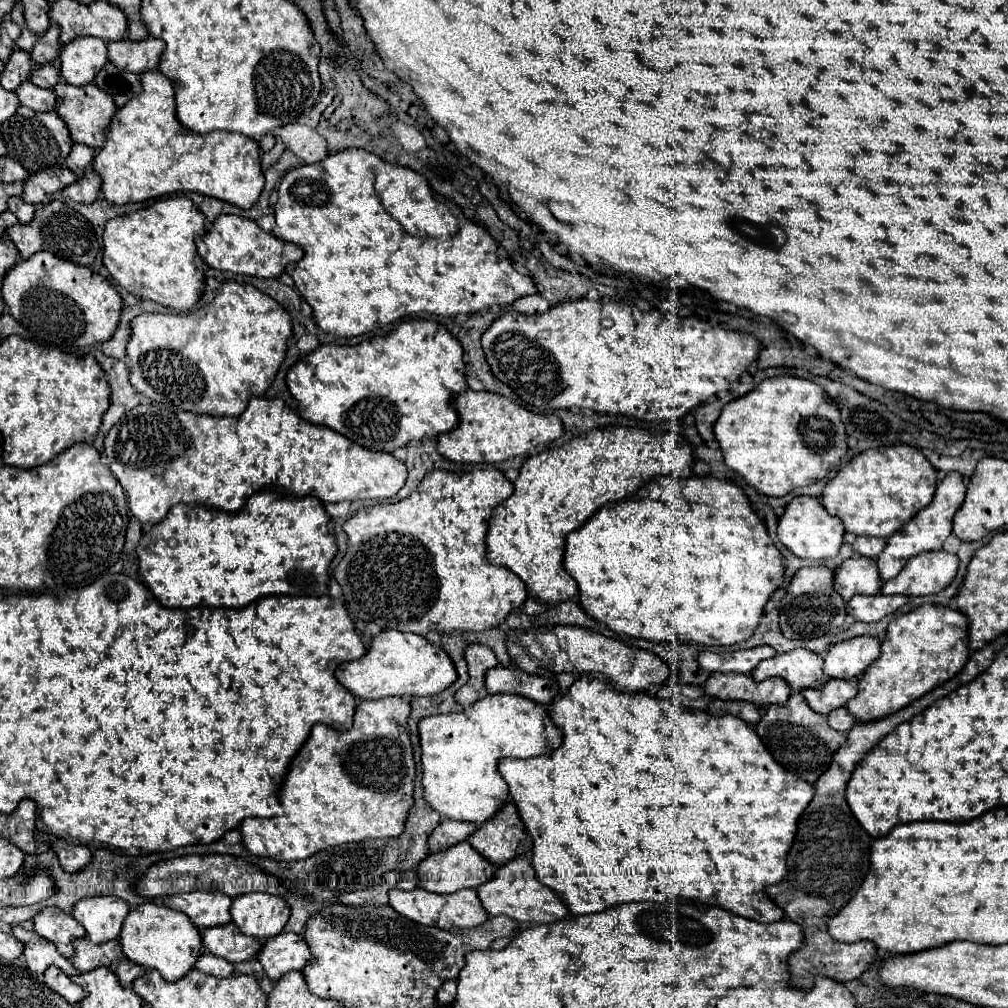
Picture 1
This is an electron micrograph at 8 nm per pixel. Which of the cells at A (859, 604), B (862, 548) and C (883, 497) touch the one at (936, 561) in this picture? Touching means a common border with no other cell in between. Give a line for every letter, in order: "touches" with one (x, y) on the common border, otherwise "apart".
A: touches (894, 595)
B: apart
C: apart

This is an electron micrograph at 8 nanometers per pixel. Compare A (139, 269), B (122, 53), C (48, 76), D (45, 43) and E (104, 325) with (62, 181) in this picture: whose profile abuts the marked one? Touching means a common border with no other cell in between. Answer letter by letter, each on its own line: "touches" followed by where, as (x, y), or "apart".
A: apart
B: apart
C: apart
D: apart
E: apart

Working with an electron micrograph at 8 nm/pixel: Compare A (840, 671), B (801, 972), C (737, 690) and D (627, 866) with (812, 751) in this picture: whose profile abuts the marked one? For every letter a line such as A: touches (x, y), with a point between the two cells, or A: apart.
A: apart
B: touches (831, 760)
C: touches (778, 704)
D: touches (776, 760)

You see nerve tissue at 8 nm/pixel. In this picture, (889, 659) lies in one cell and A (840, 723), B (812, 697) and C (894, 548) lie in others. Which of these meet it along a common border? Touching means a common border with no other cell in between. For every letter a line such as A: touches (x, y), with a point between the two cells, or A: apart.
A: touches (850, 713)
B: touches (856, 692)
C: apart

